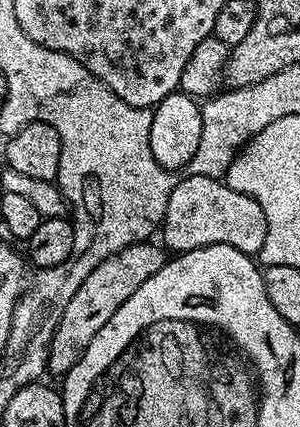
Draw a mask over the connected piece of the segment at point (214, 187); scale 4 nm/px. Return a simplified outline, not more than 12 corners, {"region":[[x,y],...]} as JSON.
{"region":[[223,179],[175,181],[160,228],[175,254],[224,243],[256,256],[259,202]]}

